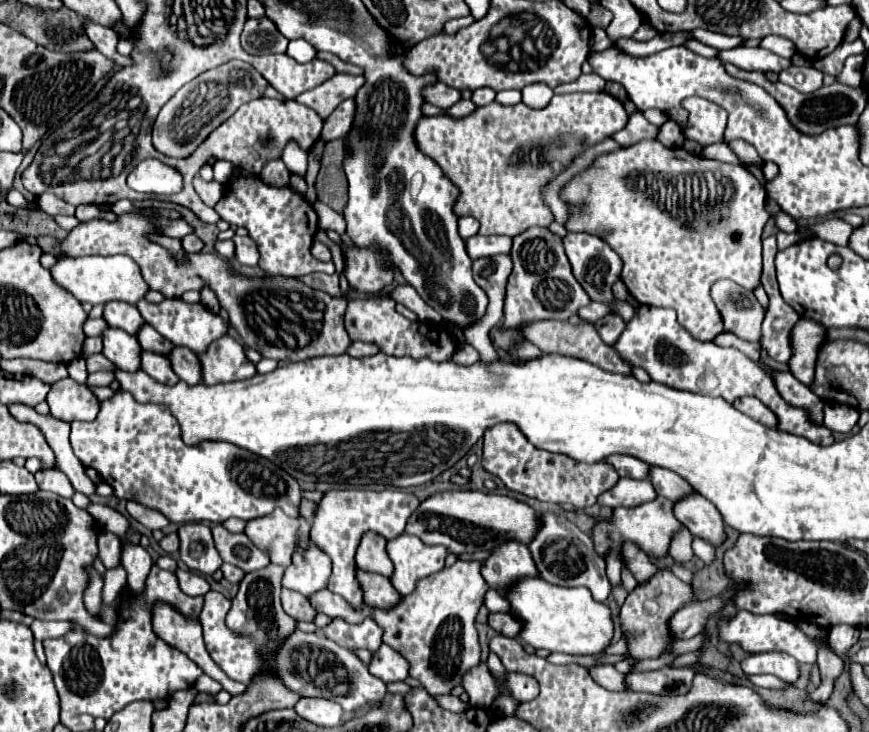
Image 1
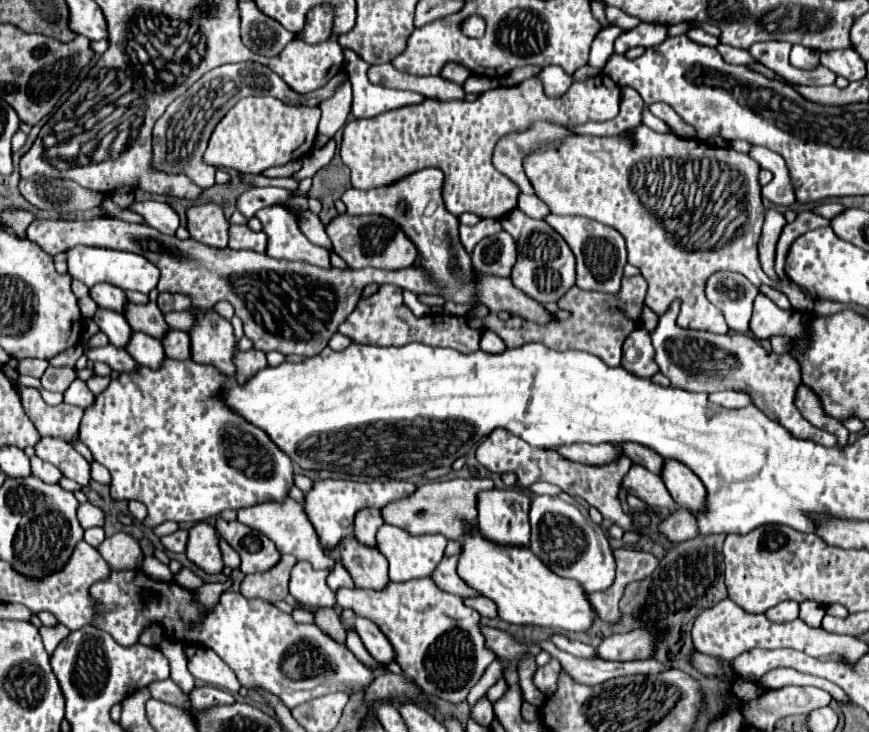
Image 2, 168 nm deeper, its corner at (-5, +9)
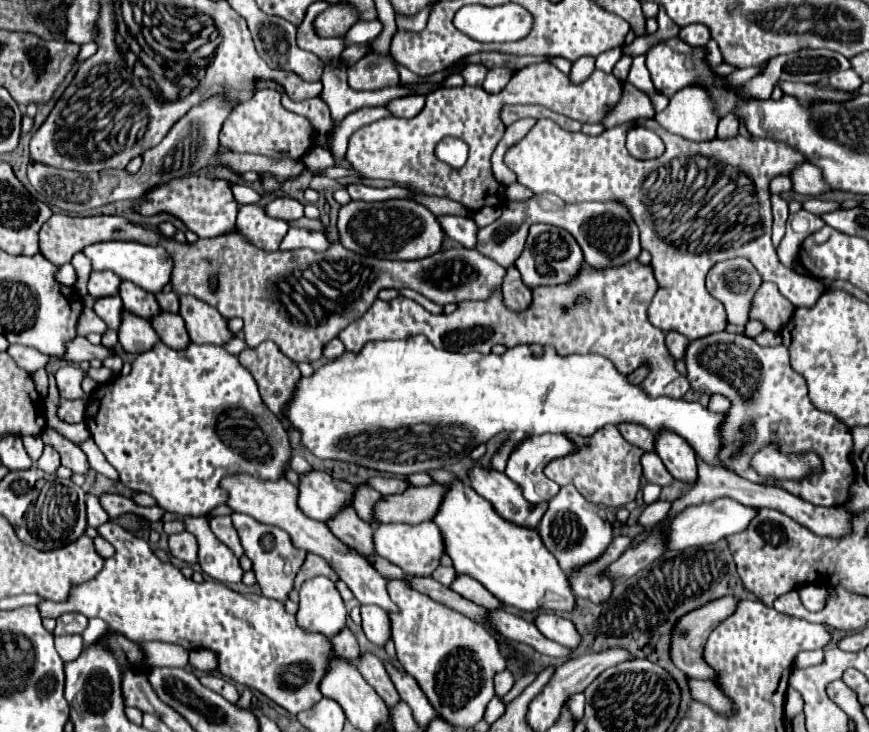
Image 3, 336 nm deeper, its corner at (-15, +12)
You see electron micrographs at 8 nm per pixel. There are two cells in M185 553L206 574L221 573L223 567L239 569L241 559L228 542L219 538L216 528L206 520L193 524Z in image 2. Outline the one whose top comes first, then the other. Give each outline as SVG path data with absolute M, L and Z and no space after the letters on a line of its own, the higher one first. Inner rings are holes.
M206 520L193 524L185 553L187 558L206 574L218 574L225 567L216 528Z
M219 538L219 545L221 549L221 555L223 557L223 563L226 567L230 569L239 569L241 564L241 559L238 553L232 549L232 546L228 542Z

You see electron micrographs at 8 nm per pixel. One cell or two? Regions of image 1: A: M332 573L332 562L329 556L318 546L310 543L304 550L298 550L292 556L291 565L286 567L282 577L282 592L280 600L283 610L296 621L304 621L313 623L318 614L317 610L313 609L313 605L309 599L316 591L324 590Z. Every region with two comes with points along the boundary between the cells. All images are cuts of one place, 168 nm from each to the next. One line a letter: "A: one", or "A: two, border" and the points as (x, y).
A: two, border (282, 588), (285, 587), (296, 591), (307, 598)

